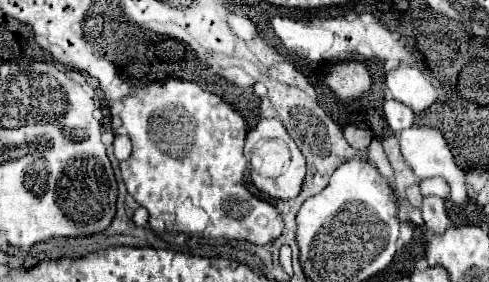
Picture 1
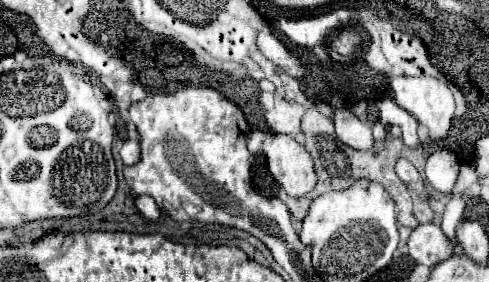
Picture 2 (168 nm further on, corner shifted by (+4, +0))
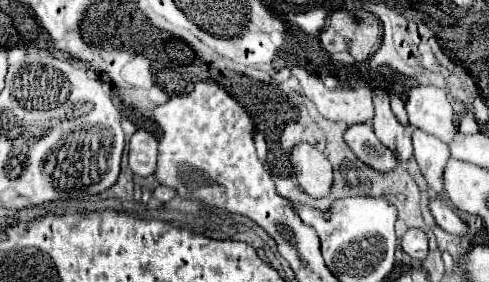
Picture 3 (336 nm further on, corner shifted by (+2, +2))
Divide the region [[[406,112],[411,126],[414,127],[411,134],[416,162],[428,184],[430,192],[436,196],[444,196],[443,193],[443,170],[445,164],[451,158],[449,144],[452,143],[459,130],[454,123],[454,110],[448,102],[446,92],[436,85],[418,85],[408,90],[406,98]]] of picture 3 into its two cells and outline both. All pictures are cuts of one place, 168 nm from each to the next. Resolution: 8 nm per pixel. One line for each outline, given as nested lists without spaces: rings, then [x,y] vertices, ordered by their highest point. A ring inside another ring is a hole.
[[[418,85],[408,90],[406,98],[408,119],[415,129],[452,143],[459,130],[454,123],[454,110],[446,92],[436,85]]]
[[[420,129],[410,131],[416,162],[428,184],[430,192],[444,196],[443,170],[451,158],[449,145]]]

